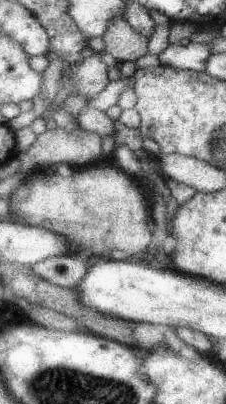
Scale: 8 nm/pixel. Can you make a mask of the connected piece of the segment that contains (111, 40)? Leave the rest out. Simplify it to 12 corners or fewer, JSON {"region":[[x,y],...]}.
{"region":[[123,18],[101,38],[103,52],[117,62],[147,54],[148,39]]}

